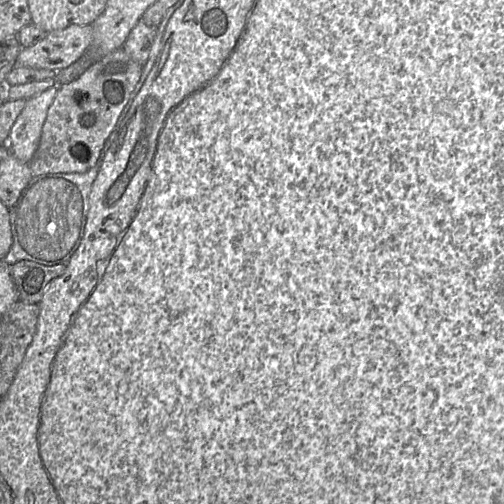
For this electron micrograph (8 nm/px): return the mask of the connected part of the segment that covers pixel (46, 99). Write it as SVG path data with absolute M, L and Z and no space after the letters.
M52 87L28 99L11 128L6 145L21 162L30 163L39 146L47 111L54 101L57 88Z

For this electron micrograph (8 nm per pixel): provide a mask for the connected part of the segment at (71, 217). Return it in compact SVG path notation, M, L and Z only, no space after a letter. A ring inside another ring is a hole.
M99 157L96 164L86 173L53 173L32 177L17 203L9 208L13 243L8 260L11 262L29 260L44 265L68 265L84 237L92 185L104 159L105 157Z

